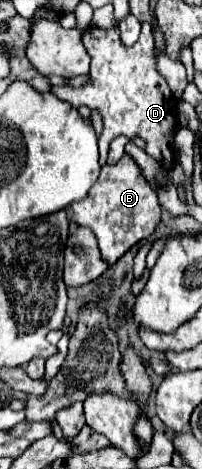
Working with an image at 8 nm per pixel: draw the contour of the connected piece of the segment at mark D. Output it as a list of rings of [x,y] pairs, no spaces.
[[[142,24],[140,38],[134,46],[124,46],[120,40],[118,26],[108,30],[104,28],[88,28],[82,32],[82,42],[86,52],[90,54],[90,72],[88,82],[80,88],[52,86],[50,92],[60,100],[68,100],[72,106],[88,106],[96,108],[102,114],[102,134],[98,138],[100,148],[100,166],[106,164],[108,146],[116,136],[142,138],[146,144],[146,152],[162,164],[166,174],[172,178],[172,170],[176,164],[174,152],[174,136],[172,128],[176,126],[176,100],[164,80],[164,76],[156,70],[154,60],[154,36],[150,24]]]

